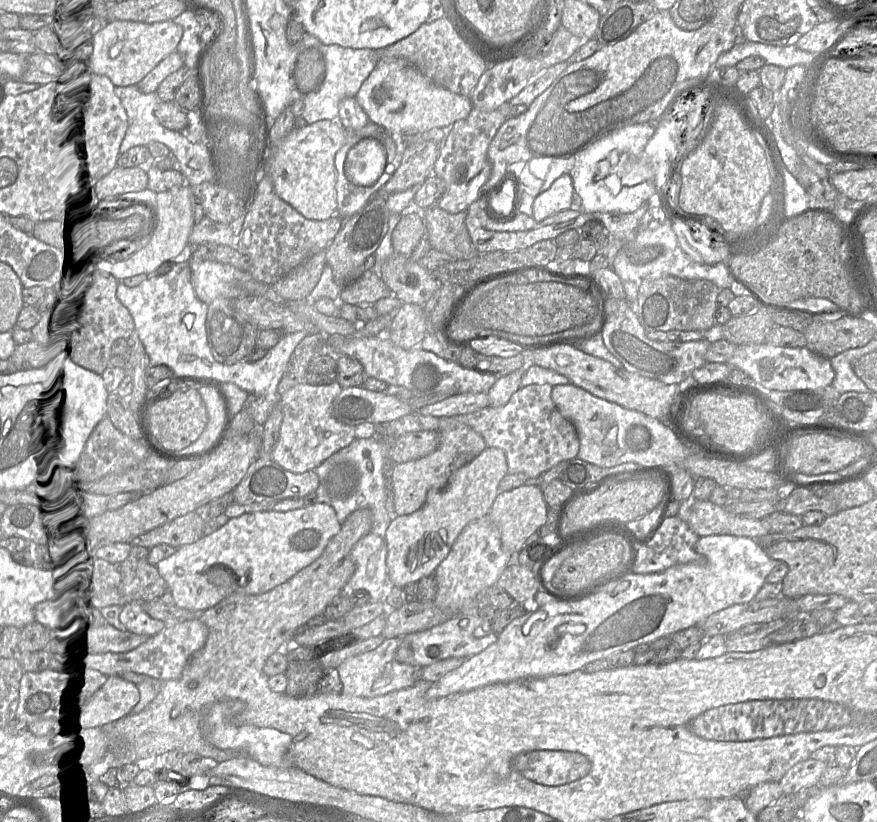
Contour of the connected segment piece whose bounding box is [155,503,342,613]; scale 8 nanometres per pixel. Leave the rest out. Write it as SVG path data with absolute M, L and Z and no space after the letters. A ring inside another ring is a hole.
M311 503L288 512L246 513L229 519L209 536L177 548L171 557L155 567L166 581L174 605L201 613L234 592L259 595L285 583L317 560L341 527L335 510L324 503ZM218 563L222 564L221 569L235 575L237 584L213 584L210 568Z

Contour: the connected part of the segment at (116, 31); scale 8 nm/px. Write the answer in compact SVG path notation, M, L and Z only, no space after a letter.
M173 20L155 23L116 21L103 25L101 33L91 43L93 58L88 71L116 89L137 85L165 57L176 51L183 35L183 28Z

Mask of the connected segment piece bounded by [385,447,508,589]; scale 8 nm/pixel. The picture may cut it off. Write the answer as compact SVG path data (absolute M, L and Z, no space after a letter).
M486 447L475 459L456 470L444 488L430 489L420 509L405 516L394 516L385 536L387 589L389 586L402 588L423 577L433 576L463 529L475 520L488 517L499 493L500 481L507 473L505 452Z

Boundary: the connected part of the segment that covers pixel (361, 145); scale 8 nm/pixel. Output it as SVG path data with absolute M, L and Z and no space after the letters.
M362 138L348 151L344 171L351 183L371 186L381 177L385 166L383 144L374 138Z

